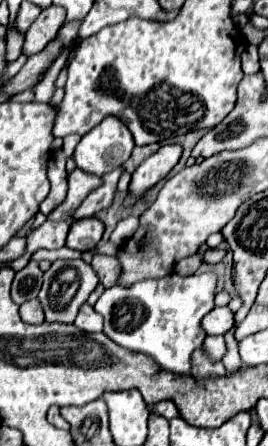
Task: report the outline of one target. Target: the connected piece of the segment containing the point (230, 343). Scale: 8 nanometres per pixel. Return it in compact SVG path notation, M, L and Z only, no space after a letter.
M232 327L232 329L224 335L224 339L226 339L226 355L222 357L222 363L224 363L228 375L234 375L234 373L240 371L240 367L242 367L242 361L240 361L240 357L238 357L238 341L234 339L234 331L236 331L236 327Z

